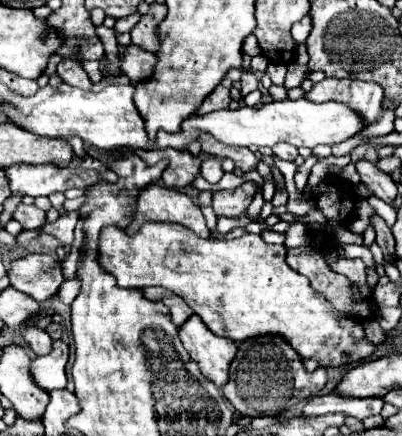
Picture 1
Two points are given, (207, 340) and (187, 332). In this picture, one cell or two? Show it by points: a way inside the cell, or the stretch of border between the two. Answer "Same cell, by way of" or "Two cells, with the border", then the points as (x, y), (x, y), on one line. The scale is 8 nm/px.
Same cell, by way of (197, 334)

